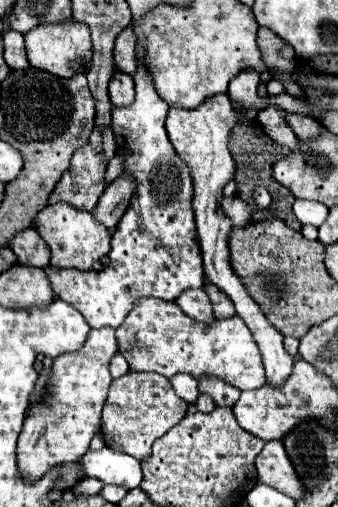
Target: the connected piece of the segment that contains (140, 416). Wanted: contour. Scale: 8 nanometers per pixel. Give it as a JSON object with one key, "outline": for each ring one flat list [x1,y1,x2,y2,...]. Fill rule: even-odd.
{"outline":[[128,372,116,378,108,392,108,404,102,412,102,436,106,446,122,450,138,460,150,456,150,446,188,414,188,402,178,398,168,382,158,372]]}

